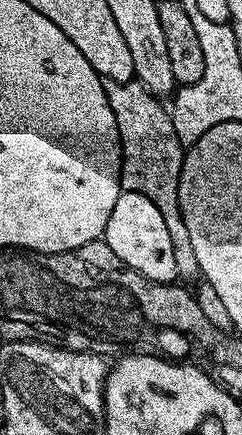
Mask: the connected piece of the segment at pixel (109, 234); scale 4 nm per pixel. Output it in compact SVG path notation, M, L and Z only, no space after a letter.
M120 190L117 201L109 213L105 240L110 249L117 253L117 257L121 257L121 261L125 261L125 265L129 265L129 269L136 270L149 281L176 282L177 261L173 257L173 241L169 241L169 228L165 226L165 217L161 217L161 209L157 209L157 205L153 205L153 201L149 201L149 197L136 191Z

